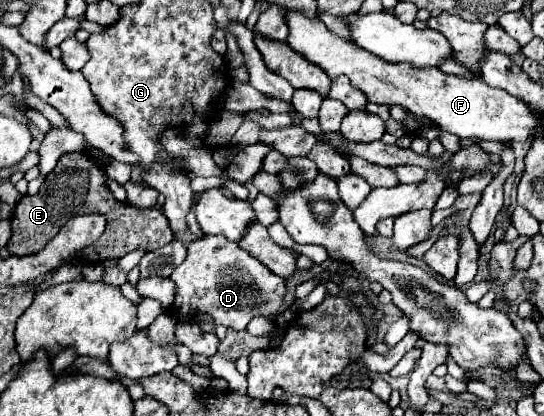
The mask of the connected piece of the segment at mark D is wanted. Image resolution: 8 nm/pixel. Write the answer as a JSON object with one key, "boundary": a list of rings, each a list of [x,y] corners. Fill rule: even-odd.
{"boundary":[[[205,235],[189,243],[185,261],[173,269],[171,279],[177,285],[175,307],[169,311],[177,321],[193,319],[197,313],[211,313],[215,323],[233,327],[237,331],[245,329],[247,323],[259,313],[269,317],[277,313],[285,285],[283,277],[271,273],[269,267],[259,263],[237,243],[229,241],[223,235]]]}

